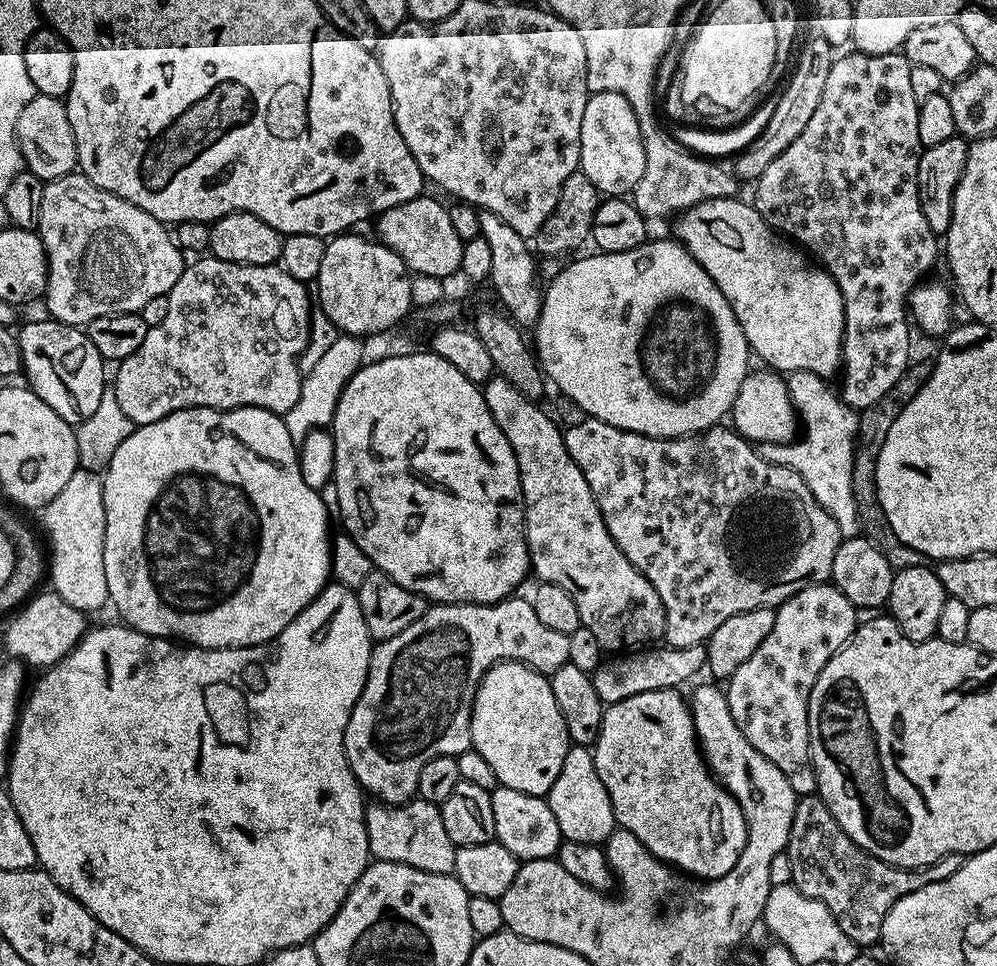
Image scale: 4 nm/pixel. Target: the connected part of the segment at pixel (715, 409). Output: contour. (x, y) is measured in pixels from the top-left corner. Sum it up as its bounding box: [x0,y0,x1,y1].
[534,238,750,436]

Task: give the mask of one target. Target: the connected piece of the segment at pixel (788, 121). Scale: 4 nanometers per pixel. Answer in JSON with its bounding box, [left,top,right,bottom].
[734,36,833,182]

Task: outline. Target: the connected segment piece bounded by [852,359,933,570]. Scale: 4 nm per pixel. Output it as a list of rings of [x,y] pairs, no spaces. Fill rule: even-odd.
[[[917,359],[909,363],[907,370],[890,386],[890,390],[874,406],[866,406],[858,412],[858,430],[856,431],[856,449],[854,450],[854,462],[852,463],[852,485],[854,486],[854,506],[858,506],[858,518],[860,519],[861,533],[871,540],[885,558],[890,562],[893,570],[909,568],[915,564],[924,564],[925,553],[907,548],[890,530],[890,522],[886,522],[886,510],[882,510],[882,502],[878,502],[878,486],[876,485],[876,471],[878,470],[878,454],[882,454],[882,446],[886,443],[886,434],[890,434],[890,426],[894,426],[894,418],[902,414],[902,410],[922,390],[926,378],[930,378],[932,373],[933,361]],[[917,363],[917,364],[916,364]]]

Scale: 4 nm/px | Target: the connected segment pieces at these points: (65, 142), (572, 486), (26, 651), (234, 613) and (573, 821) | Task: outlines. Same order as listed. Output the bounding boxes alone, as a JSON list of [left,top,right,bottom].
[[16,94,77,182],[482,374,666,654],[4,591,86,670],[102,408,332,648],[546,744,617,846]]

